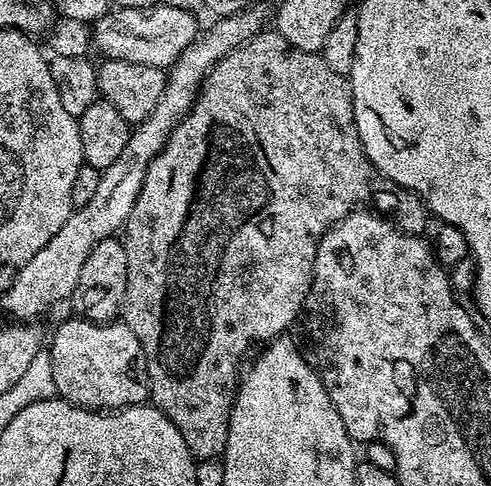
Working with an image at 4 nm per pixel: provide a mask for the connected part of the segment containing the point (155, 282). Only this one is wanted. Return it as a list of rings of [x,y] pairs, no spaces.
[[[275,29],[257,31],[243,47],[237,47],[211,67],[207,77],[200,84],[200,90],[196,92],[196,100],[193,101],[192,107],[177,123],[163,149],[154,157],[154,161],[150,161],[146,169],[146,181],[142,181],[142,189],[138,193],[138,201],[134,201],[134,209],[122,228],[122,242],[126,249],[126,289],[122,321],[130,329],[130,333],[138,337],[142,345],[148,370],[151,406],[158,408],[176,426],[178,433],[182,433],[182,441],[186,441],[193,459],[219,460],[223,456],[232,401],[236,397],[236,389],[242,378],[240,362],[243,361],[244,354],[247,353],[248,347],[254,346],[255,343],[267,344],[287,332],[288,326],[299,315],[301,318],[304,302],[312,288],[317,237],[352,214],[357,205],[367,204],[364,203],[367,199],[372,199],[371,206],[379,214],[391,219],[407,235],[420,235],[428,219],[430,220],[428,206],[413,191],[399,187],[394,181],[381,175],[378,168],[366,157],[354,121],[349,76],[334,73],[334,69],[326,65],[323,54],[290,45],[290,41],[286,41],[286,37],[282,37]]]

